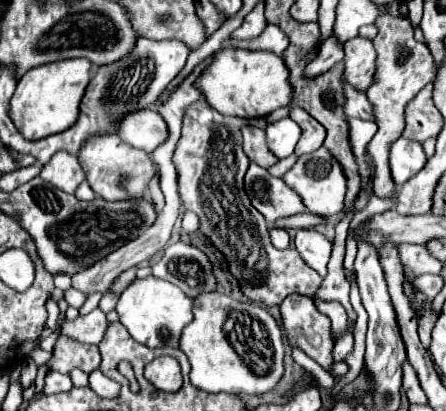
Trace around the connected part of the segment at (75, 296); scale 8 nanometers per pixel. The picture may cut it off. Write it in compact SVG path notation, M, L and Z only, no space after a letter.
M76 288L66 290L66 292L64 292L64 298L66 298L68 306L74 306L74 308L80 308L80 306L84 304L84 300L86 300L86 296L84 296L80 290L76 290Z

